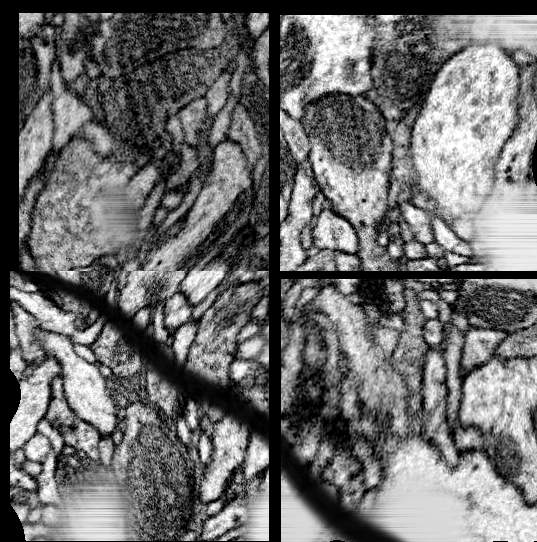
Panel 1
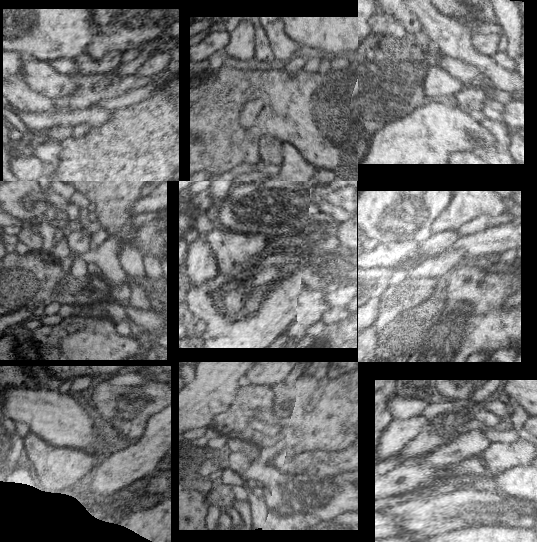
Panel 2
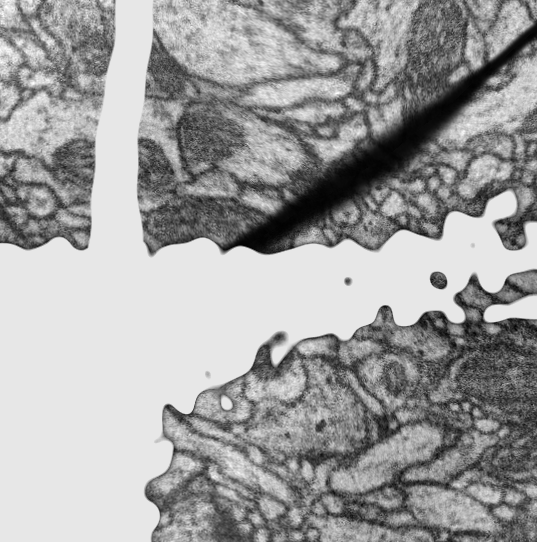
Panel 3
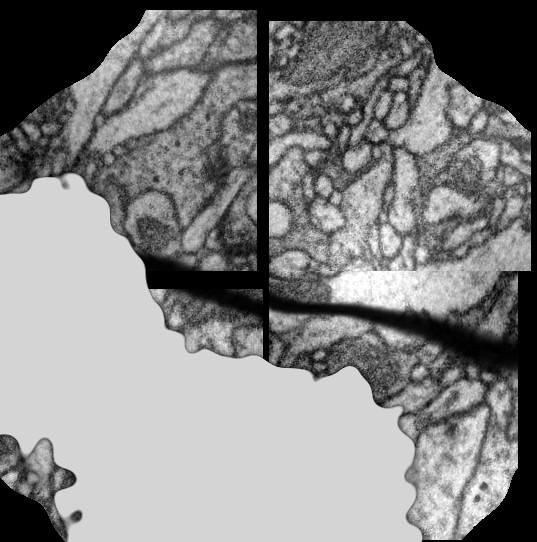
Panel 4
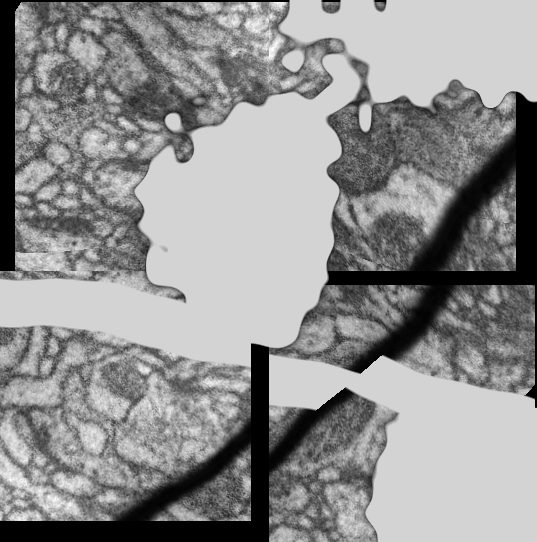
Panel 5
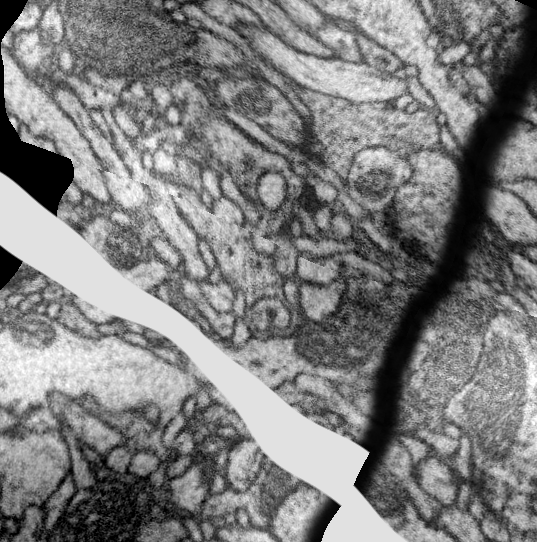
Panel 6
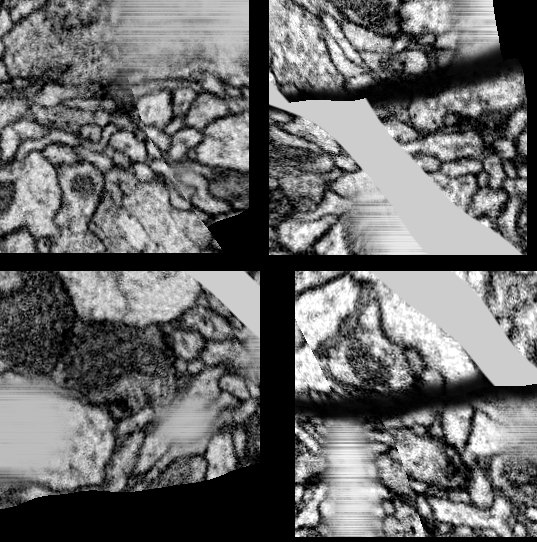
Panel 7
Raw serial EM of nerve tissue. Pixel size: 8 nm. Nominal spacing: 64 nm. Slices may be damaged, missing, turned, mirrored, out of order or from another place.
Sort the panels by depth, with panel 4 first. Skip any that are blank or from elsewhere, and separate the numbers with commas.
4, 6, 3, 1, 5, 7, 2

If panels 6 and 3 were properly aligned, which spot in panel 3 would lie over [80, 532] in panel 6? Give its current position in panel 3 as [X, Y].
[444, 24]

